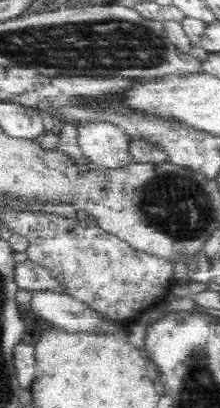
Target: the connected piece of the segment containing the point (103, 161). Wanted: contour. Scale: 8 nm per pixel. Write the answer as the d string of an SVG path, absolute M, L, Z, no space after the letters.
M89 121L77 125L81 154L98 169L115 170L133 162L130 137L123 128L107 121Z

